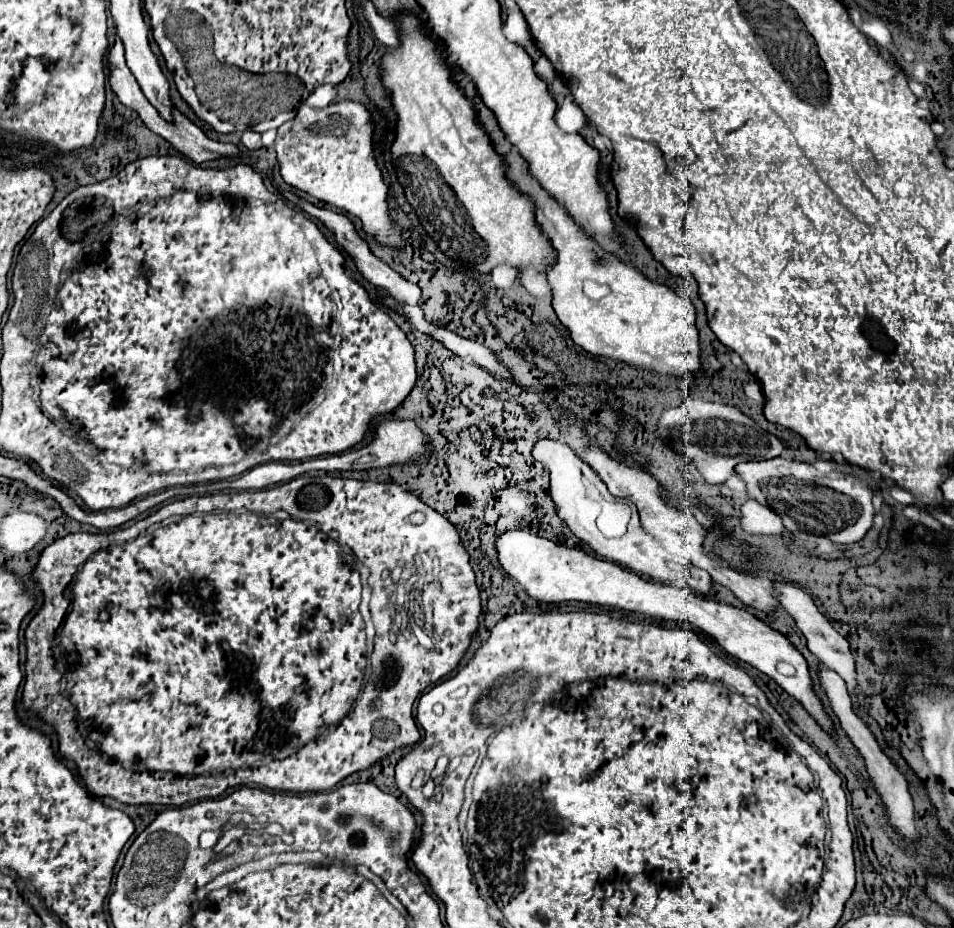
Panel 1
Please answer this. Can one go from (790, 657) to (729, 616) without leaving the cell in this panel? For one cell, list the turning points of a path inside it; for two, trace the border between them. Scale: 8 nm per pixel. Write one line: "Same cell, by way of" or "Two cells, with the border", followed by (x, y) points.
Same cell, by way of (755, 642)

